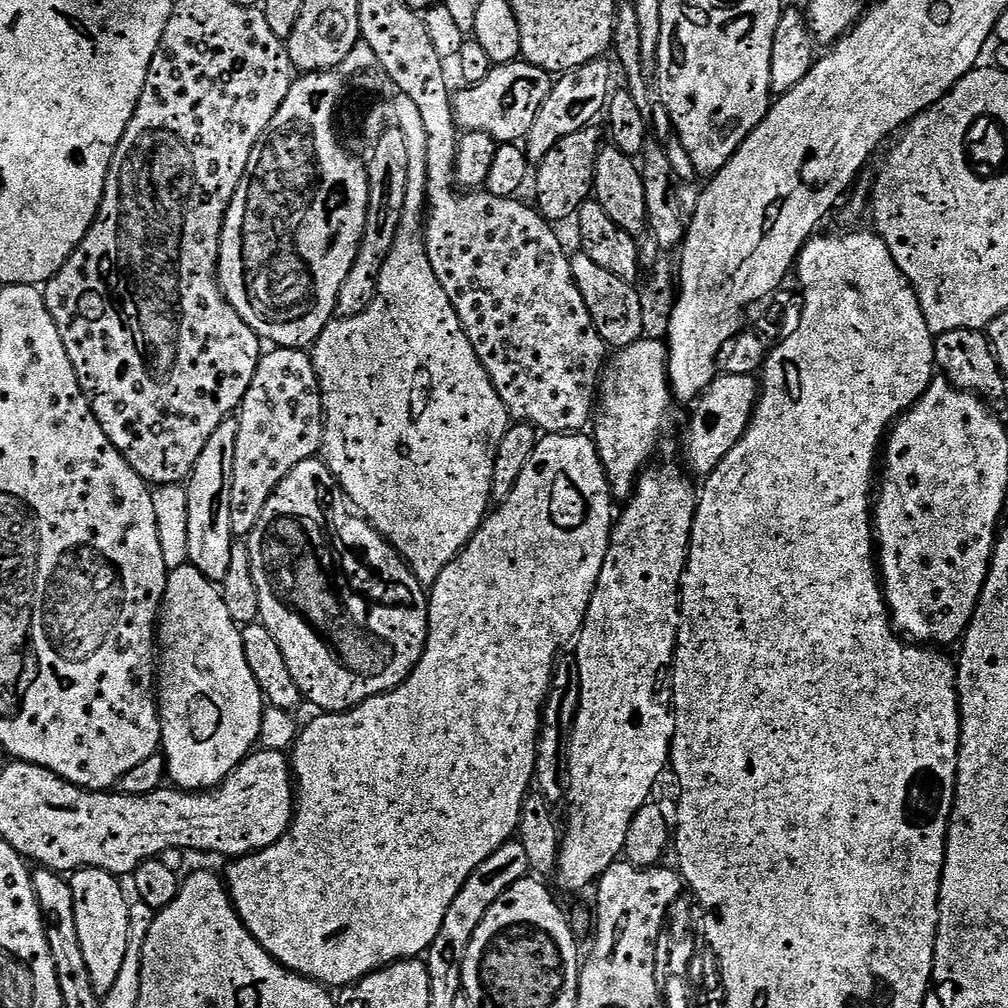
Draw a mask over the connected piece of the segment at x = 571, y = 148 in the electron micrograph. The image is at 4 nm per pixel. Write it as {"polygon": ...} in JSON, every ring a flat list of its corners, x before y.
{"polygon":[[589,126,562,138,562,142,558,142,554,150,550,150,550,154,544,156,538,166,540,174,536,178,535,203,545,220,571,221,581,206,590,200,594,192,596,160,600,157,601,147,599,130,596,126]]}

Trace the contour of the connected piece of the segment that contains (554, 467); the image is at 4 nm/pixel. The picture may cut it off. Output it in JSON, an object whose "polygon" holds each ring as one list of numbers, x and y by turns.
{"polygon":[[548,434,537,443,534,454,530,458,530,462,526,462,526,466,522,470,522,478,518,478,516,488,510,494,508,500,503,501,499,505,500,508,491,513,481,524,476,533,472,535,472,541,464,547,463,552,456,556,454,562,450,562,450,566,446,566,446,570,442,570,442,574,436,580,436,583,430,588,430,603,428,605,428,644,424,648,424,656,420,659,416,669,413,670,411,676,395,688,393,692,383,696,375,696,366,702,360,704,358,708,353,708,347,712,338,712,335,714,320,714,317,720,312,720,308,724,308,729,299,733,298,739,294,745,294,751,290,756,290,767,294,773,295,783,298,785,298,805,294,810,294,819,291,829,283,840,279,840,276,844,271,844,269,848,264,848,260,852,254,852,251,856,242,856,231,861,232,864,228,868,228,876,226,875,226,887,229,896,232,898,232,905,238,915,242,918,244,929,250,933,252,937,258,941,263,948,279,962,284,965,289,972,298,972,302,976,307,976,310,980,315,980,318,984,323,984,332,990,343,990,349,986,355,986,360,983,366,976,373,975,381,969,395,964,402,960,411,960,420,958,431,948,432,943,438,938,438,934,442,930,442,924,446,922,446,914,450,910,450,906,458,894,462,890,462,886,472,877,474,870,478,870,478,866,482,866,482,862,486,862,486,858,490,858,503,844,509,843,517,835,520,827,520,819,523,814,524,799,529,795,530,789,534,784,536,775,536,756,540,743,540,725,542,723,542,713,544,710,544,702,548,698,548,689,552,687,552,674,556,670,560,647,563,644,571,645,577,639,578,633,584,627,584,619,588,613,588,607,592,601,592,595,596,589,598,578,602,574,602,566,604,559,608,553,608,543,612,541,612,529,614,527,614,512,612,516,612,503,614,497,612,494,612,486,608,482,608,475,604,472,604,464,600,460,600,451,596,449,595,443,591,439,587,440,584,434]]}

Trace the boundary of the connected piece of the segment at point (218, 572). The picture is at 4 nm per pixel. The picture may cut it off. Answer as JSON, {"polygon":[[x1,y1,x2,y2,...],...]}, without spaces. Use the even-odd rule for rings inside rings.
{"polygon":[[237,419,224,420,222,426,211,436,203,448,195,470,188,480,188,561,202,575,215,584,223,583,229,573,232,546,236,537,230,522,233,498,234,453,237,450,237,434,240,423]]}

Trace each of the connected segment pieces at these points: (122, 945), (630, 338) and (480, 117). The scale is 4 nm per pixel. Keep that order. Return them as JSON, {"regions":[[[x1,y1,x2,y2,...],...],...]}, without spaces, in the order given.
{"regions":[[[81,868,69,879,75,900,75,922,94,990,102,998,113,989,126,960,132,939,131,901,127,900,119,877,101,868]],[[585,254,573,255,572,276,576,279,578,290,586,302,586,310,590,310,594,326,609,349,629,348,644,336,642,322,641,293,631,283,623,281,617,274,602,270]],[[512,61,491,67,486,79,480,84,463,87,464,90,456,92,453,97,454,117,457,125,468,132,486,133,497,143,519,143,527,139,530,126,534,124,538,110,549,97,554,83,551,73,529,64,528,61]]]}

